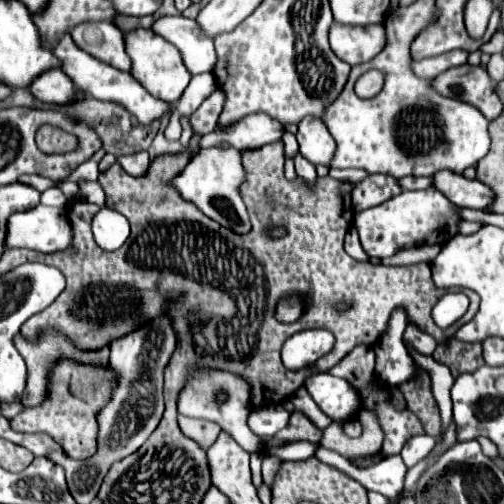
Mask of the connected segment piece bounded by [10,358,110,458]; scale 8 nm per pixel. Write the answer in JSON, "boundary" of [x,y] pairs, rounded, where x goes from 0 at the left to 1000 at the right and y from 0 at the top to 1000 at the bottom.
{"boundary":[[[119,710],[95,742],[99,770],[79,806],[48,810],[20,833],[20,849],[32,857],[95,857],[143,909],[175,909],[190,889],[190,821],[210,802],[210,738],[218,726],[167,726],[135,710]]]}

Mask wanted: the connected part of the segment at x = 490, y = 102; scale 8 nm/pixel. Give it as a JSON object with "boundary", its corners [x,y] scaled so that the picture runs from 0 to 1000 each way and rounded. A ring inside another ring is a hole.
{"boundary":[[[905,131],[889,143],[877,143],[857,159],[857,175],[885,190],[937,206],[968,238],[980,238],[996,222],[992,194],[980,183],[980,163],[956,131]]]}

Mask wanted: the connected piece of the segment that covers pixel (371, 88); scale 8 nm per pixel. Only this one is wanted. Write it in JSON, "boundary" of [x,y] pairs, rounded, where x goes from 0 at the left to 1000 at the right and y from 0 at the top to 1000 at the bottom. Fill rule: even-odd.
{"boundary":[[[734,139],[730,147],[710,155],[706,187],[714,194],[738,194],[758,179],[758,167],[762,167],[762,147],[754,139]]]}

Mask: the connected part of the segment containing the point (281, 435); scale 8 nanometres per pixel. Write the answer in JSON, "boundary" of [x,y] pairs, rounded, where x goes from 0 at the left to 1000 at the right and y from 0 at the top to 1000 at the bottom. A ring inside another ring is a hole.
{"boundary":[[[579,821],[575,841],[548,861],[548,869],[540,873],[544,881],[560,881],[560,877],[579,877],[579,873],[611,873],[611,877],[631,877],[639,865],[639,853],[623,849],[623,841],[615,841],[615,833],[607,825],[595,821]]]}

